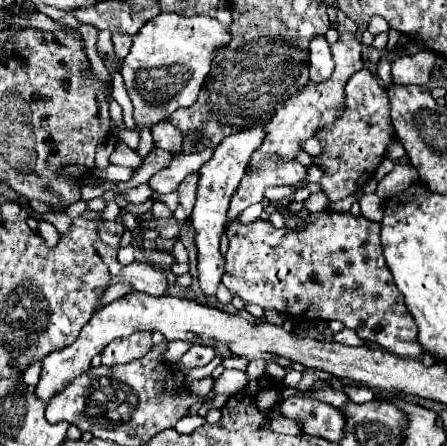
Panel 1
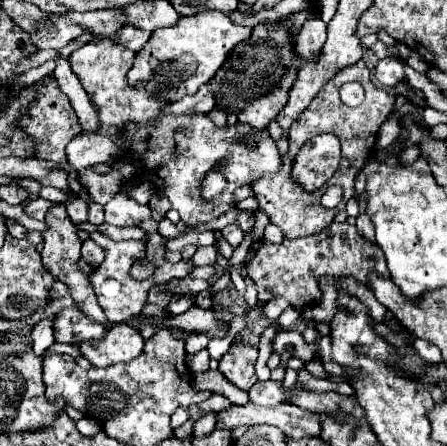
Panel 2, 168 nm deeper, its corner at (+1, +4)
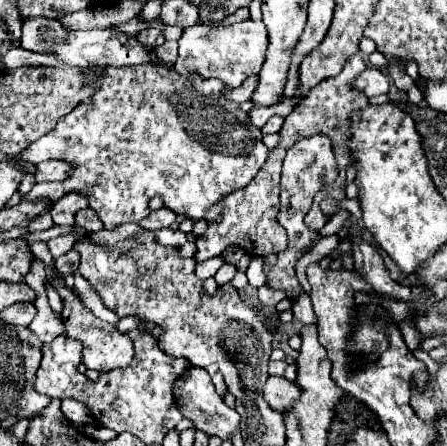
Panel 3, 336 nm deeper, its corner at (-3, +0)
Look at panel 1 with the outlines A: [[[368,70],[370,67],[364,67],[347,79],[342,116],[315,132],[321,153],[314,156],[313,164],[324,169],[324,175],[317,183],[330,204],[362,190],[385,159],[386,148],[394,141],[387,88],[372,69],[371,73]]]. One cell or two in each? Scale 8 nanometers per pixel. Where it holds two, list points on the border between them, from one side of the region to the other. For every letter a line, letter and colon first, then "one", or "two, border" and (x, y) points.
A: one

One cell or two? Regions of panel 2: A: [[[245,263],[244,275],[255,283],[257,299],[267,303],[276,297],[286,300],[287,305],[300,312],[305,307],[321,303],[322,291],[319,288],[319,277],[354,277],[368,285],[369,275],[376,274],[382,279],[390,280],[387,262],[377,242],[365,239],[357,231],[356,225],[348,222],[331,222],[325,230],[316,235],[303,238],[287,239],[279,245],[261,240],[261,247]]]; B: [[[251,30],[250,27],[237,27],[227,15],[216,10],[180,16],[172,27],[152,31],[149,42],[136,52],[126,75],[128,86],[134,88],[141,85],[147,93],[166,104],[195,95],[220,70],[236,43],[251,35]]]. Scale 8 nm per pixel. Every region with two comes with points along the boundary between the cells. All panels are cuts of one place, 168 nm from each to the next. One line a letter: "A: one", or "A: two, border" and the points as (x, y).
A: one
B: one

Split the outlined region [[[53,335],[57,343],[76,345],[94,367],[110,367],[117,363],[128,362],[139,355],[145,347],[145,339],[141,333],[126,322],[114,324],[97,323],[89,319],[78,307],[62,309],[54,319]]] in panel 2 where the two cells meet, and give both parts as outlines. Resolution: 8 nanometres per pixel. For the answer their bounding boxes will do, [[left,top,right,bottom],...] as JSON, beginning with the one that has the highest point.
[[53,307,114,343],[79,322,145,367]]

